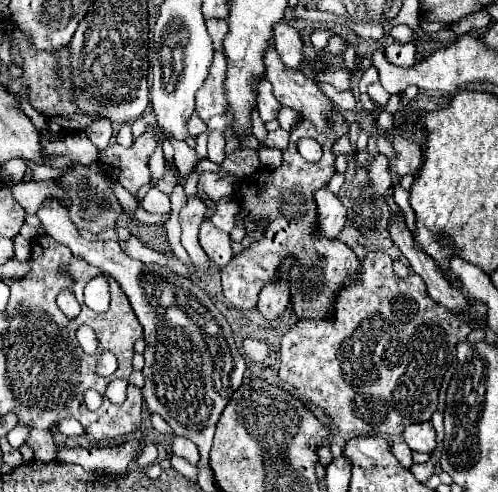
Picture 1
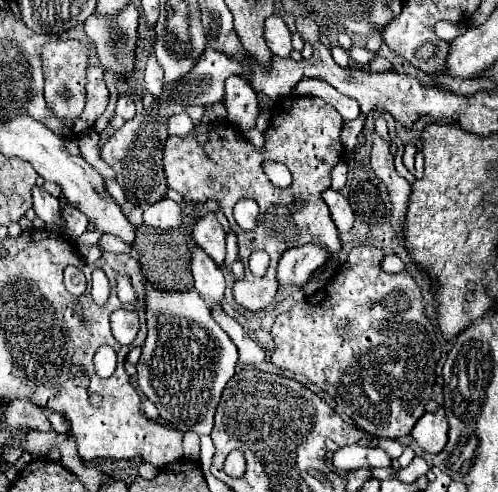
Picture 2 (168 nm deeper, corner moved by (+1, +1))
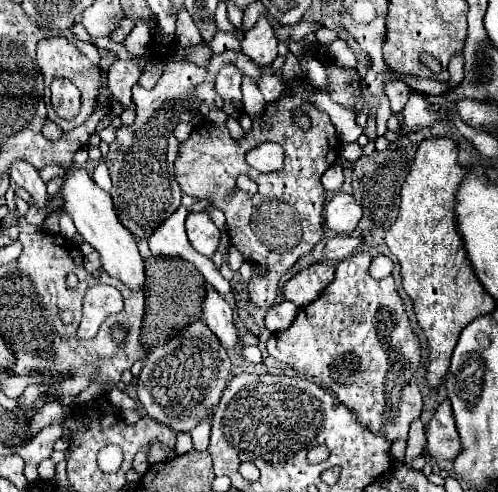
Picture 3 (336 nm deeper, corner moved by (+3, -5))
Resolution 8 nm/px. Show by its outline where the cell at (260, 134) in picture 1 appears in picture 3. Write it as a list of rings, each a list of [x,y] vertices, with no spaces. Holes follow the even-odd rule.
[[[226,64],[218,76],[216,76],[216,92],[224,98],[224,100],[242,100],[242,90],[240,90],[240,80],[242,80],[242,72],[236,70],[236,66]]]

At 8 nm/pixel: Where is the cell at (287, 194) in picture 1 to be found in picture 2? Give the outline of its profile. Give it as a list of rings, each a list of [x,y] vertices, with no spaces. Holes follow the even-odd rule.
[[[288,96],[288,100],[274,104],[272,108],[272,122],[264,134],[264,150],[256,150],[240,132],[236,132],[236,128],[228,120],[216,120],[212,124],[208,144],[202,148],[198,146],[194,132],[190,132],[186,138],[166,138],[162,166],[168,188],[182,194],[182,200],[190,204],[216,200],[226,214],[232,230],[238,232],[238,246],[246,264],[246,272],[242,280],[234,280],[234,300],[246,310],[254,312],[254,304],[258,304],[258,310],[262,310],[272,302],[278,290],[277,262],[282,252],[288,248],[312,242],[322,244],[328,250],[330,256],[320,270],[318,288],[324,288],[324,284],[332,280],[336,268],[340,266],[338,254],[342,250],[342,242],[330,218],[330,210],[320,196],[330,186],[330,170],[342,158],[340,130],[342,116],[330,104],[310,96]],[[264,160],[274,160],[288,166],[294,180],[286,190],[280,190],[270,182],[270,178],[262,170]],[[240,198],[252,198],[260,206],[258,224],[252,232],[242,230],[232,218],[232,208]],[[252,250],[264,250],[270,256],[270,266],[265,276],[254,276],[248,270],[248,254]]]

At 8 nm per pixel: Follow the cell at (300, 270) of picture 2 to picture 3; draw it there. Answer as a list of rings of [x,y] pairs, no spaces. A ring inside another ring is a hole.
[[[336,236],[326,242],[324,258],[326,260],[342,260],[348,258],[352,252],[356,252],[364,244],[362,236]]]

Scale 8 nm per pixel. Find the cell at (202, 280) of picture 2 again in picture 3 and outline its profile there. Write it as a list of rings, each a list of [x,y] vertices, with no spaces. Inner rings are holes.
[[[208,286],[202,312],[206,318],[206,326],[216,334],[216,338],[222,342],[226,350],[232,350],[238,344],[238,334],[232,322],[232,308],[212,286]]]

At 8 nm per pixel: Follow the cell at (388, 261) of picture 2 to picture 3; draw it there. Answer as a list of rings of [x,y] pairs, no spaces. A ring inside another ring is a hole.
[[[380,254],[380,256],[372,258],[372,264],[370,264],[370,276],[372,278],[376,278],[376,280],[386,278],[386,276],[392,274],[392,270],[394,270],[394,264],[392,264],[392,260],[388,256]]]

